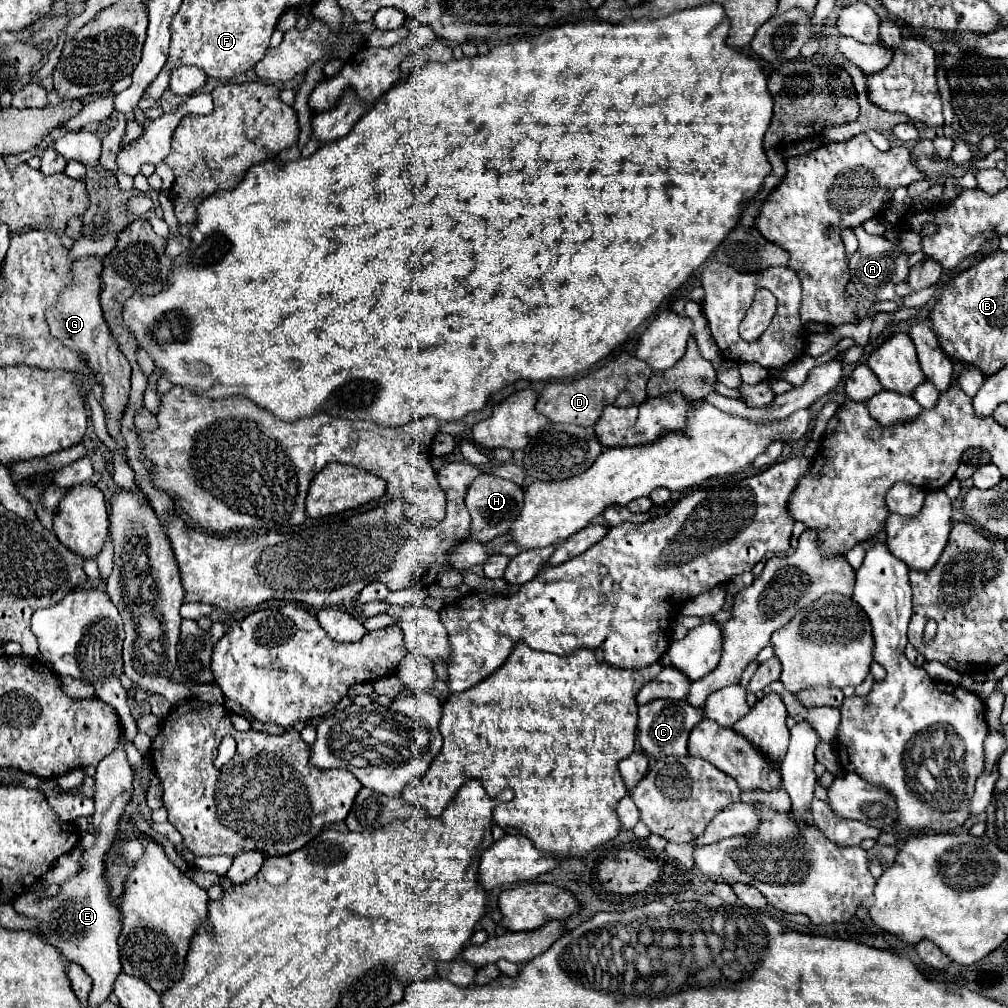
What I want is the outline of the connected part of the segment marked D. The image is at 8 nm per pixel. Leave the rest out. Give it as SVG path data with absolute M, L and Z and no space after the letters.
M623 351L616 359L608 361L604 367L590 371L588 375L584 375L580 379L548 383L536 403L536 411L542 413L544 417L548 417L552 423L574 423L574 425L590 427L600 419L602 409L606 405L628 407L628 405L644 403L648 399L646 383L650 379L650 375L652 375L652 369L644 361Z

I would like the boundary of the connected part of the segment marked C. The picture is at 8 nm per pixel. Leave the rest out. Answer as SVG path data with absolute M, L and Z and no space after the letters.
M658 699L646 705L638 707L638 743L640 749L648 755L648 757L684 757L688 755L686 743L688 743L688 735L692 731L692 727L702 719L702 709L696 709L692 705L688 705L686 701L668 701L668 699Z

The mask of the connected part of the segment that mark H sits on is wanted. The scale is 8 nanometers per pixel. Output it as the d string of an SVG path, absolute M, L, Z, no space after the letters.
M490 473L478 475L466 493L466 507L468 507L470 519L472 519L468 541L488 543L488 541L496 539L498 535L506 535L508 525L512 525L512 521L520 515L522 497L524 497L524 491L520 485L516 485L508 479L502 479L502 477L494 477Z

